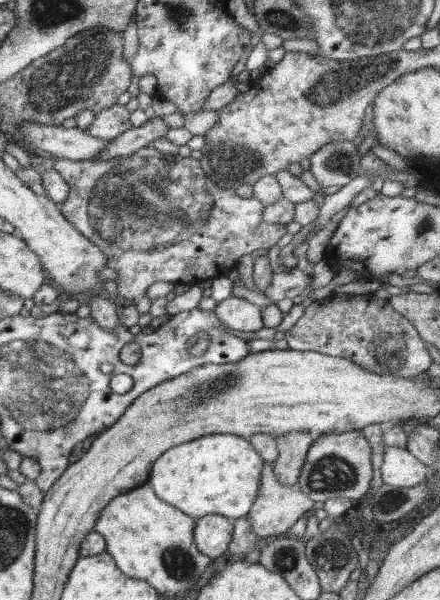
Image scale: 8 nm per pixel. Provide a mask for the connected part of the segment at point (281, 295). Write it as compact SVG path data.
M299 268L290 271L284 270L284 272L274 275L271 284L264 289L263 293L275 304L281 299L292 299L310 285L310 278L309 274Z

